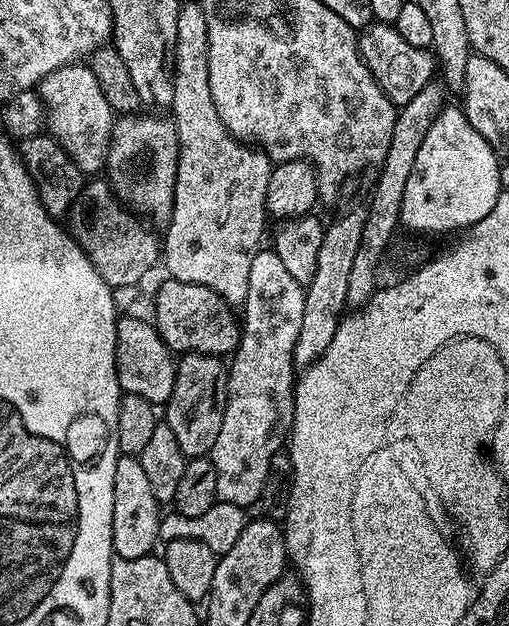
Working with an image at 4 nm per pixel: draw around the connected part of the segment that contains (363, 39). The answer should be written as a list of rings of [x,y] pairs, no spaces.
[[[372,22],[358,33],[359,53],[365,66],[373,74],[375,81],[385,90],[385,94],[397,106],[412,100],[427,84],[432,83],[437,72],[437,60],[428,49],[409,46],[394,26]]]

